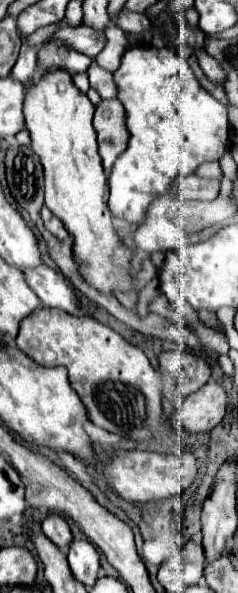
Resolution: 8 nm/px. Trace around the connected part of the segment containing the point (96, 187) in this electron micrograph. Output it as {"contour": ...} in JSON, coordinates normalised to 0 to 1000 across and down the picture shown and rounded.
{"contour":[[[214,116],[164,133],[147,133],[105,150],[105,170],[97,170],[97,194],[105,211],[130,224],[130,248],[164,261],[172,278],[189,285],[189,346],[214,352],[231,366],[248,366],[282,390],[307,396],[307,423],[332,450],[349,450],[349,464],[374,481],[416,487],[424,494],[483,494],[492,487],[534,491],[559,481],[559,470],[542,464],[542,440],[550,423],[508,410],[483,383],[475,366],[450,349],[450,295],[433,288],[408,241],[399,241],[399,218],[382,211],[391,201],[391,174],[366,167],[357,157],[340,157],[298,126],[273,116]]]}

